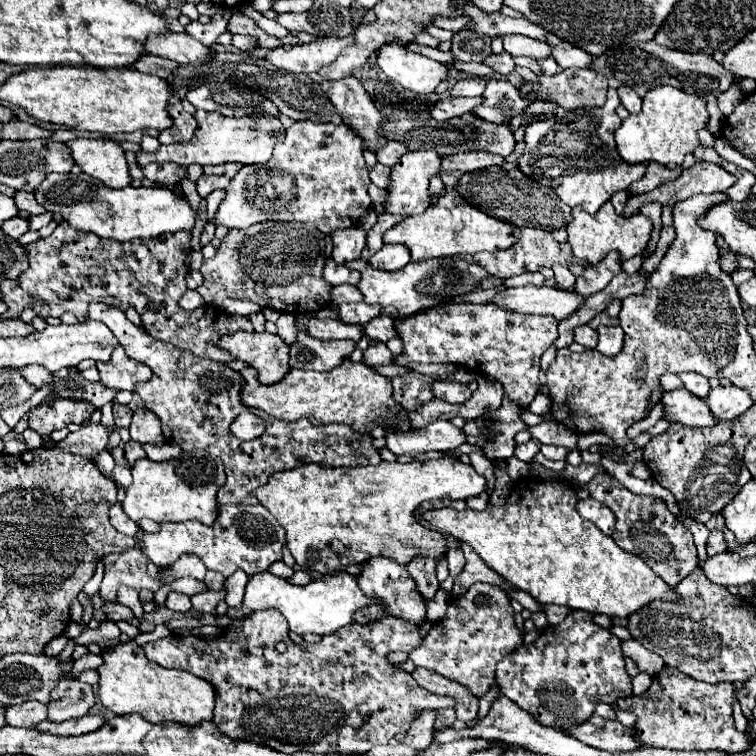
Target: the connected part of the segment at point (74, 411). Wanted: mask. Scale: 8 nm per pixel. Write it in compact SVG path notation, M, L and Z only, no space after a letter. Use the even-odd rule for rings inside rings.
M55 400L49 406L41 406L31 412L29 426L39 434L51 434L53 430L67 428L69 424L83 424L91 418L95 406L81 400Z

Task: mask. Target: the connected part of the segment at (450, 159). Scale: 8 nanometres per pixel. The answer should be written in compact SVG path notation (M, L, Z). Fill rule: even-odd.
M463 152L443 158L443 170L461 170L461 172L475 172L489 166L501 166L505 162L503 156L491 152Z

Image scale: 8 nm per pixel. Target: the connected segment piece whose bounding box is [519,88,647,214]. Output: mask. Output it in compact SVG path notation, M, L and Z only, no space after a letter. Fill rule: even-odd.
M609 88L603 106L581 108L571 112L567 118L553 116L529 124L525 130L527 148L519 158L519 170L539 184L551 186L565 204L583 204L589 214L595 214L615 192L627 190L631 182L639 180L647 170L647 164L627 164L619 158L611 130L621 126L621 118L615 112L619 104L617 90Z

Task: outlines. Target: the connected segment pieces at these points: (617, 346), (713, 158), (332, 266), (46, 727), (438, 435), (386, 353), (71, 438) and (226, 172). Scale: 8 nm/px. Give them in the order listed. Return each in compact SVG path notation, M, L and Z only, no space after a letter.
M599 326L597 334L599 334L597 350L601 354L615 356L615 354L621 352L621 348L623 348L623 330L621 330L621 326Z
M703 146L697 148L697 152L695 152L695 160L697 160L697 162L707 160L707 162L715 162L715 164L723 164L723 162L725 162L725 160L717 154L717 150L713 150L713 148L703 148Z
M331 258L325 260L323 276L325 276L325 280L327 280L329 284L333 284L333 286L345 284L345 282L357 286L359 280L361 280L361 274L359 274L357 270L351 270L351 268L347 268L347 266L341 266L341 264L337 264L337 262L331 260Z
M83 716L79 720L65 720L65 722L53 722L45 718L41 724L35 726L39 732L49 732L53 736L81 736L87 732L93 732L99 728L105 720L101 716Z
M437 420L421 430L387 436L387 448L397 456L417 456L433 450L455 450L467 442L467 434L447 420Z
M376 343L363 352L363 361L368 366L381 364L390 364L392 362L392 353L386 348L385 343Z
M97 424L97 426L81 428L79 432L71 432L65 440L61 440L53 446L61 448L61 450L67 450L67 452L73 452L77 456L95 460L97 454L105 450L107 440L109 440L109 436L107 436L105 428L101 424Z
M223 164L223 166L205 166L203 168L205 174L223 174L227 178L233 178L239 170L241 170L241 164Z

